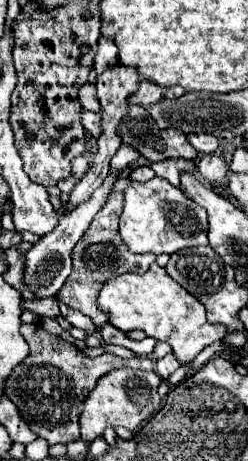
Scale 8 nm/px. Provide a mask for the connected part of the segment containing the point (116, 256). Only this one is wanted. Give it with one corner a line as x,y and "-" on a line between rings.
110,193
110,197
104,203
104,207
92,219
90,229
76,243
76,247
72,251
72,255
74,255
74,269
72,269
70,277
66,279
66,283
62,287
62,301
70,309
76,309
76,311
88,315
94,321
96,327
102,327
108,321
108,315
104,315
104,311
100,311
96,307
96,295
98,295
100,287
114,275
144,273
144,271
148,271
150,263
156,259
156,255
152,255
152,253
134,255
134,253
128,251
128,247
124,247
124,241
118,235
120,207
122,207
122,193

